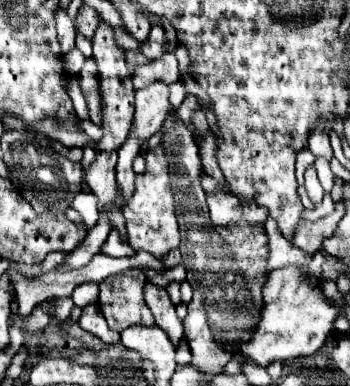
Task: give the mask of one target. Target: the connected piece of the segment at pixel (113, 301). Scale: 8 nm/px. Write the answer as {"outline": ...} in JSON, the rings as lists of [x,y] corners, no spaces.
{"outline":[[[141,270],[115,274],[99,284],[99,310],[111,330],[121,332],[131,325],[155,325],[151,310],[143,300],[143,284],[145,274]]]}

